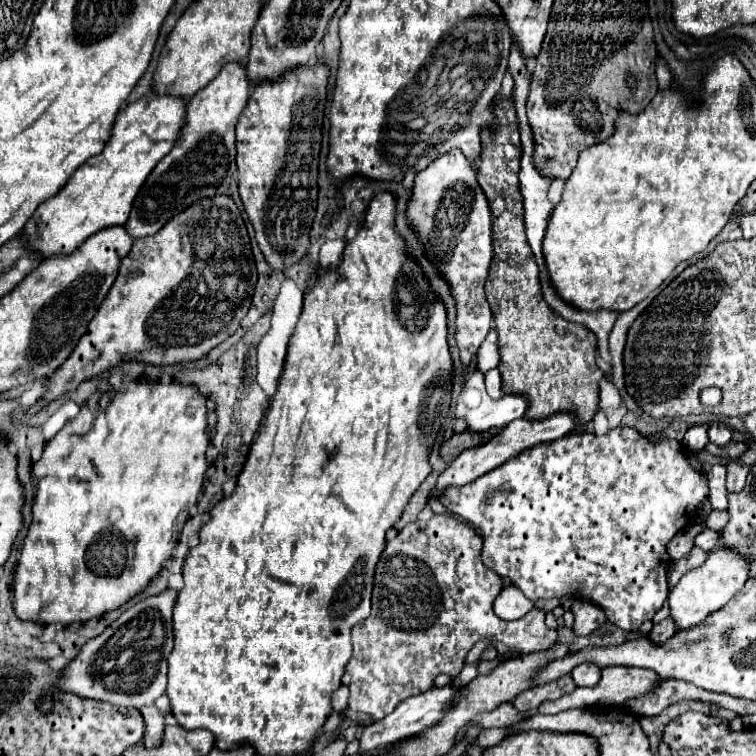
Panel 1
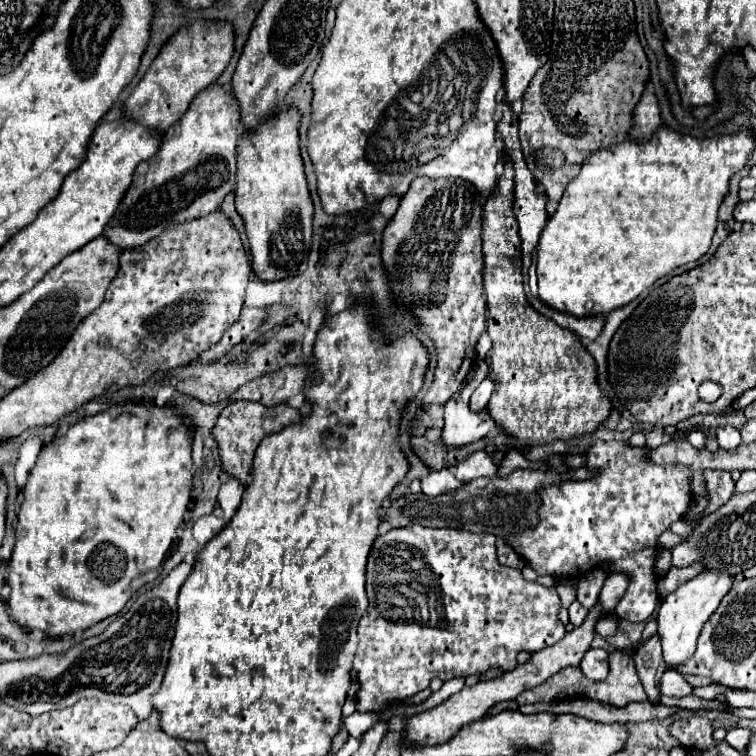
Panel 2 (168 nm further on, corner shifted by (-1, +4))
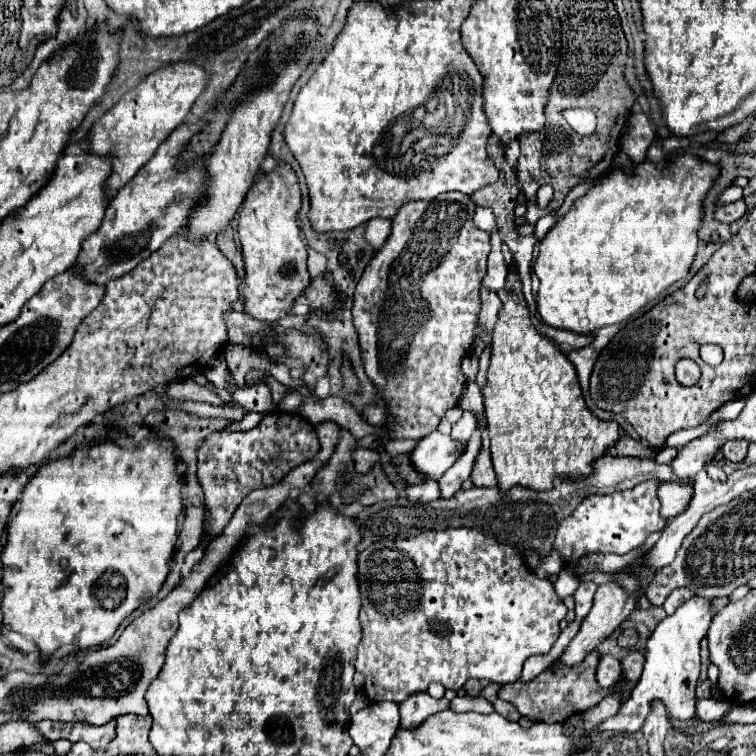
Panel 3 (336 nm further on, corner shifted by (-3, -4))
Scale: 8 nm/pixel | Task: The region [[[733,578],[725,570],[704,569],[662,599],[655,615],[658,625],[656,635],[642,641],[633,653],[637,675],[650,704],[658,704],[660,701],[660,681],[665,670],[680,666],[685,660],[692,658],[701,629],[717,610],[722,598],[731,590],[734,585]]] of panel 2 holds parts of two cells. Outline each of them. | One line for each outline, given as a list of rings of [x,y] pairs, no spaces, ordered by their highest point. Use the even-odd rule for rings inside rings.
[[[704,569],[662,599],[655,618],[658,625],[656,635],[661,638],[666,667],[680,666],[685,660],[692,658],[701,629],[717,610],[722,598],[731,590],[734,585],[733,578],[725,570]]]
[[[653,635],[648,640],[642,641],[635,647],[633,655],[637,675],[648,696],[648,702],[658,704],[662,674],[669,669],[663,659],[661,638]]]

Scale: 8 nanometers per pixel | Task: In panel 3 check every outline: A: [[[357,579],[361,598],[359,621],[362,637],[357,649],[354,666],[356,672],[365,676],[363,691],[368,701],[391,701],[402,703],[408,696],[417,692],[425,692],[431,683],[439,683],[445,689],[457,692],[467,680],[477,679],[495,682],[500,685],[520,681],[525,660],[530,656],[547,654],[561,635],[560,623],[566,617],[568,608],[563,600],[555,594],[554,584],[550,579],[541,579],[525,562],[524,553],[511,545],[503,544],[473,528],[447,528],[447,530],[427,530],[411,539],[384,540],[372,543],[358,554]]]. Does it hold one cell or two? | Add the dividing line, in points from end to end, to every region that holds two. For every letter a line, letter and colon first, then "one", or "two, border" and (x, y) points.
A: one

